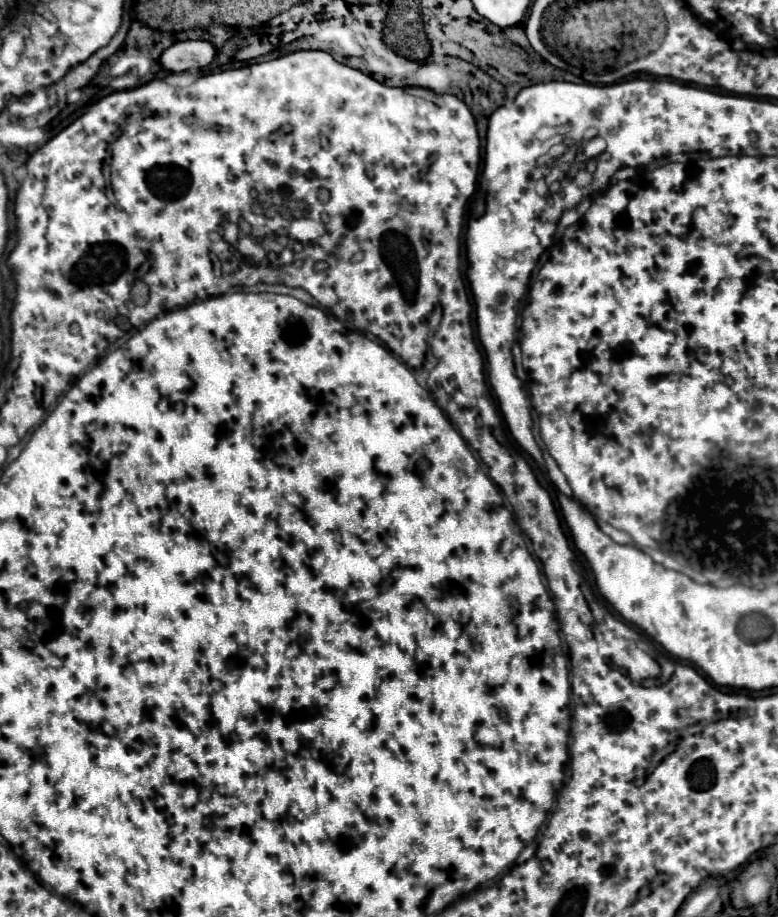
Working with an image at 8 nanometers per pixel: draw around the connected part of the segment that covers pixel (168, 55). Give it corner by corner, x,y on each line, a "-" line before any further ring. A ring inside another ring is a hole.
185,40
177,42
161,54
161,66
167,72
187,72
193,68
203,68
217,56
217,46
205,40

